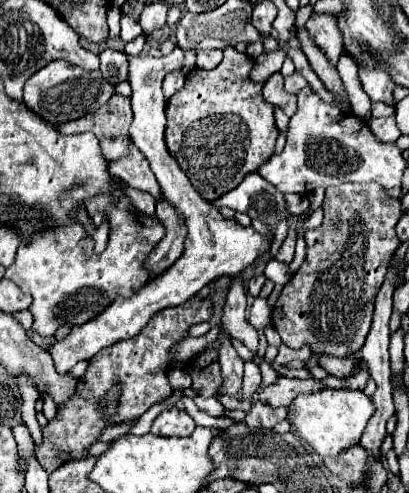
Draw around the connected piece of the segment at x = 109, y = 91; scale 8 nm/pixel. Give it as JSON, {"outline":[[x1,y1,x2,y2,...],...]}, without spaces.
{"outline":[[55,60,43,66,25,82,23,102,33,112,37,112,43,120,51,124,63,124,99,110,113,94,115,94,115,86,111,86,111,82,107,82,99,70,83,70,75,64]]}

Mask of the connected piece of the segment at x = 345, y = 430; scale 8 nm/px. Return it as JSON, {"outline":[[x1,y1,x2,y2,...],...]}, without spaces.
{"outline":[[333,388,299,394,289,404,287,410,289,410,289,424,295,426,295,434,303,438,323,458,337,456,341,450,357,444,369,418,375,412,371,398,365,396,361,390,333,390]]}

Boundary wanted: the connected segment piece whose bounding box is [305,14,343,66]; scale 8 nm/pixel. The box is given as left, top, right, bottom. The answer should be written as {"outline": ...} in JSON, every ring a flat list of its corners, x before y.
{"outline":[[327,14,311,16,305,28,311,34,313,42,317,44,317,48,323,50,327,60,335,66,339,56,343,54,343,40,341,40,341,32,337,28,335,16,327,16]]}

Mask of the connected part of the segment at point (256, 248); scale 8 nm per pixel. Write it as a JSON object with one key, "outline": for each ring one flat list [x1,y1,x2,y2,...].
{"outline":[[175,46,175,50,167,56,155,58,153,56,131,56,127,54,129,62,129,84,133,88,131,106,133,106,133,124,129,128,133,144,143,152,143,156,149,160,151,170,161,186,161,192,167,202,183,216,187,226,187,238,185,238,185,250,181,258,161,276,155,280,149,280,139,292,135,292,131,298,117,298,111,306,105,308,103,314,93,318,91,322,85,322,83,326,71,328,69,336,65,340,55,342,49,352,53,356,55,368,59,372,69,372,77,362,93,358,99,350,105,346,111,346,119,340,127,340,137,336,145,324,161,310,171,306,181,306,189,298,193,298,203,286,207,286,211,280,221,276,237,276,241,270,253,264,253,260,269,248,269,240,255,232,251,226,243,228,235,220,227,220,219,214,219,208,215,204,205,202,183,170,179,170,179,164,175,158,171,158,167,146,165,146,165,96,161,92,161,82,167,72,179,70,183,66,183,50]]}

